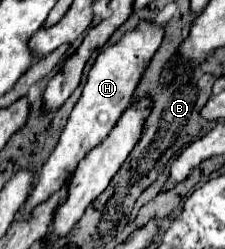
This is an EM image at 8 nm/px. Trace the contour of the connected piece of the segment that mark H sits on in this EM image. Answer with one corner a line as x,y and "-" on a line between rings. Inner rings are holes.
141,21
137,29
125,33
121,37
121,41
113,47
107,47
95,61
95,65
89,71
87,83
83,87
83,93
77,101
77,105
73,107
69,121
59,137
57,147
53,149
53,153
49,155
47,163
41,167
41,171
37,173
35,185
21,209
21,217
31,217
33,209
41,203
45,203
53,193
57,193
67,179
73,175
73,171
77,169
79,161
97,145
101,145
101,141
105,141
105,137
109,135
109,131
115,127
115,123
119,121
121,113
129,107
131,95
141,79
141,73
145,69
145,65
149,63
149,59
153,57
153,53
157,51
157,47
161,45
163,39
163,29
161,27
153,27
153,23
149,21

